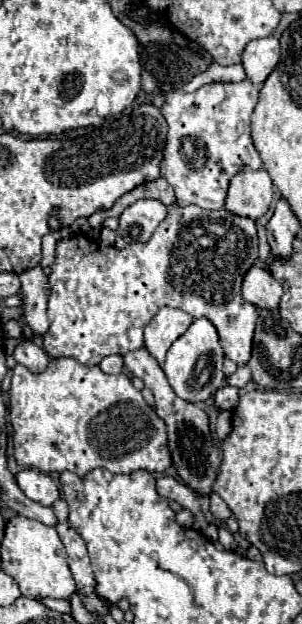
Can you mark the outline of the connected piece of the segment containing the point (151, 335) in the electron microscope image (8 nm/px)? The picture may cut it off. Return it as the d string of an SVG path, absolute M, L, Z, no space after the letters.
M161 307L145 327L145 347L163 365L169 347L189 329L193 317L181 309Z

